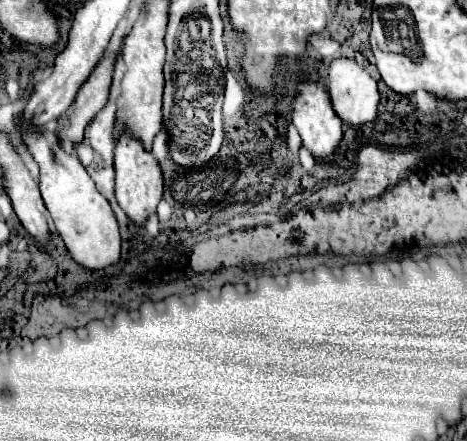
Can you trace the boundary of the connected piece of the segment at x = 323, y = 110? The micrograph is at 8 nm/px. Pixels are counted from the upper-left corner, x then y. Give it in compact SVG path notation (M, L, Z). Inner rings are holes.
M301 83L299 85L299 95L293 103L293 125L297 127L303 147L307 147L313 155L313 159L323 161L323 159L335 159L335 153L339 149L339 143L343 139L343 129L341 129L341 119L335 115L329 95L321 83Z

